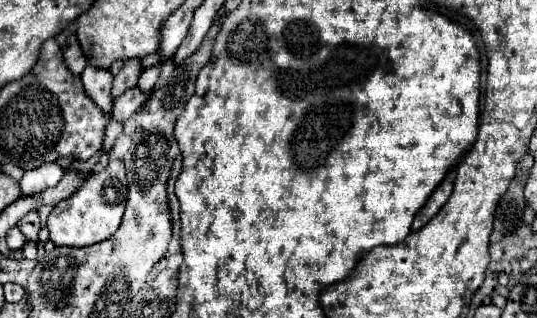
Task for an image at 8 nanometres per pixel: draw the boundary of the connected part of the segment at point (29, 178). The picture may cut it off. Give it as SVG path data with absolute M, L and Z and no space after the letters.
M56 162L42 164L34 170L28 170L28 172L24 172L24 178L20 180L22 196L32 196L50 186L56 186L62 180L62 176L64 176L64 168Z

